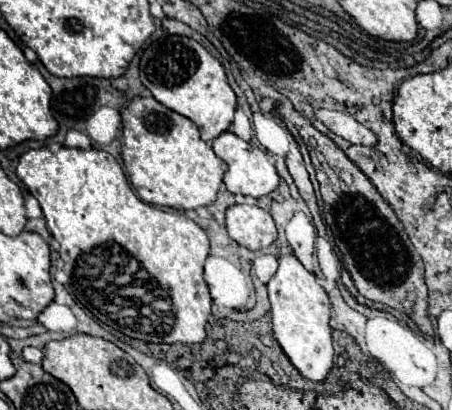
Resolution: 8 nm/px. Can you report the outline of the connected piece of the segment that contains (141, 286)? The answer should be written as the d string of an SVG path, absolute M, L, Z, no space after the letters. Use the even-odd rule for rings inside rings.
M62 146L56 154L50 152L48 148L38 148L38 150L28 150L20 156L20 162L18 162L18 168L16 168L16 174L18 178L26 184L26 188L30 190L32 196L36 196L36 200L40 202L40 208L44 212L44 218L46 218L46 224L48 224L48 230L50 234L58 240L60 244L60 258L64 260L64 272L70 276L70 290L72 294L76 296L76 300L86 306L102 324L114 328L114 330L120 330L122 334L130 336L130 338L140 338L140 340L146 340L146 342L166 342L166 344L174 344L174 342L182 342L182 344L196 344L196 342L202 342L206 338L206 322L208 322L208 316L210 316L210 306L212 306L212 300L210 300L210 294L206 292L206 282L202 278L204 274L204 260L208 256L208 250L210 250L210 242L208 242L208 236L206 232L190 218L186 218L184 214L174 214L174 212L166 212L166 210L160 210L156 206L150 206L150 204L144 204L136 194L134 190L130 188L126 176L124 176L124 170L120 168L120 164L116 162L116 158L104 150L80 150L80 148L66 148Z

